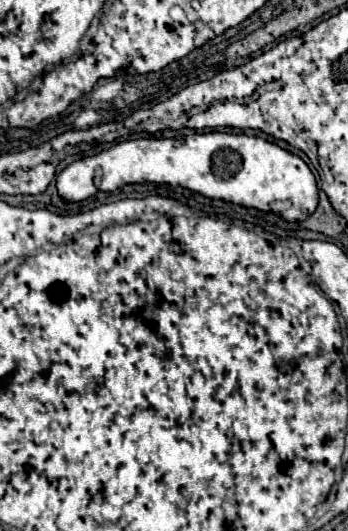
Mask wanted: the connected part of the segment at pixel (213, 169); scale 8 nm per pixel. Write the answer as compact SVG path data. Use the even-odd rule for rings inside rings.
M209 132L209 134L191 134L181 140L175 138L137 138L137 140L125 140L117 142L115 146L81 160L71 162L59 176L57 176L57 190L59 196L69 202L79 202L95 192L113 192L125 184L135 182L155 182L155 184L171 184L181 186L193 192L199 192L207 198L227 200L245 208L257 208L257 210L269 210L269 204L275 200L289 200L293 204L293 210L297 212L293 218L287 216L287 220L303 220L309 214L315 212L319 196L317 196L317 182L309 166L295 154L279 148L273 142L267 142L259 136L247 136L247 134L227 134L227 132Z

